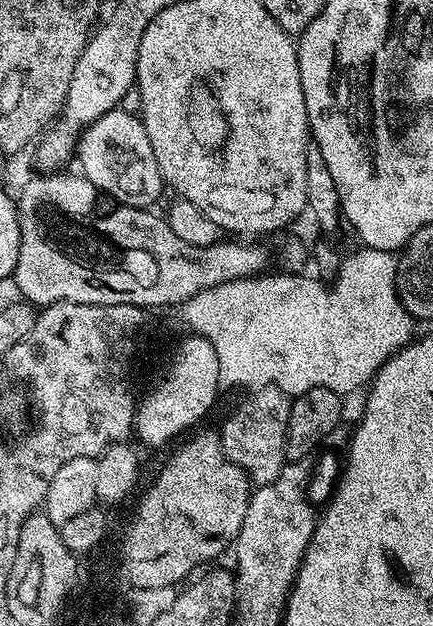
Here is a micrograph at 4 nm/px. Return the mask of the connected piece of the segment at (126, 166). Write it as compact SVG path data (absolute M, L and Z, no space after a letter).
M116 109L88 123L77 139L77 163L78 159L78 170L83 178L114 202L147 209L165 191L163 178L157 169L157 157L153 157L153 145L149 145L149 133L145 133L139 115Z

